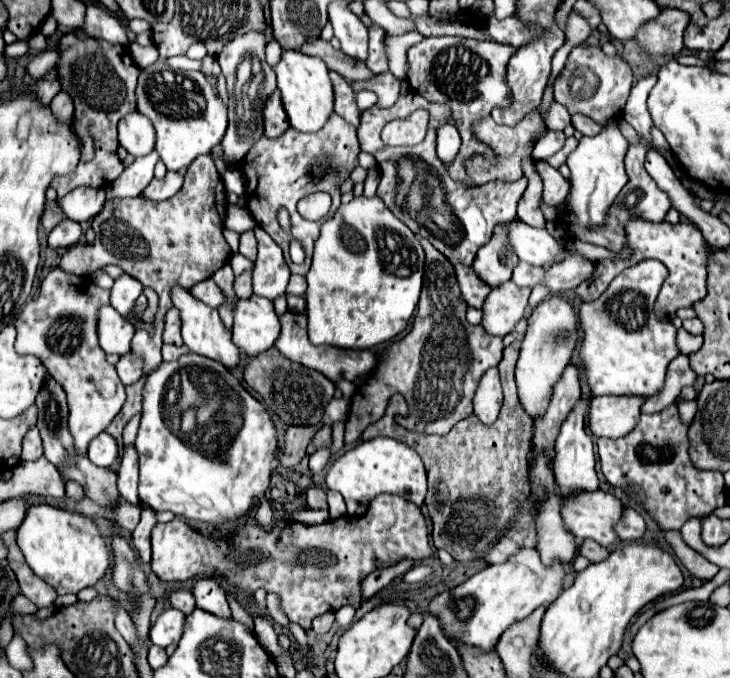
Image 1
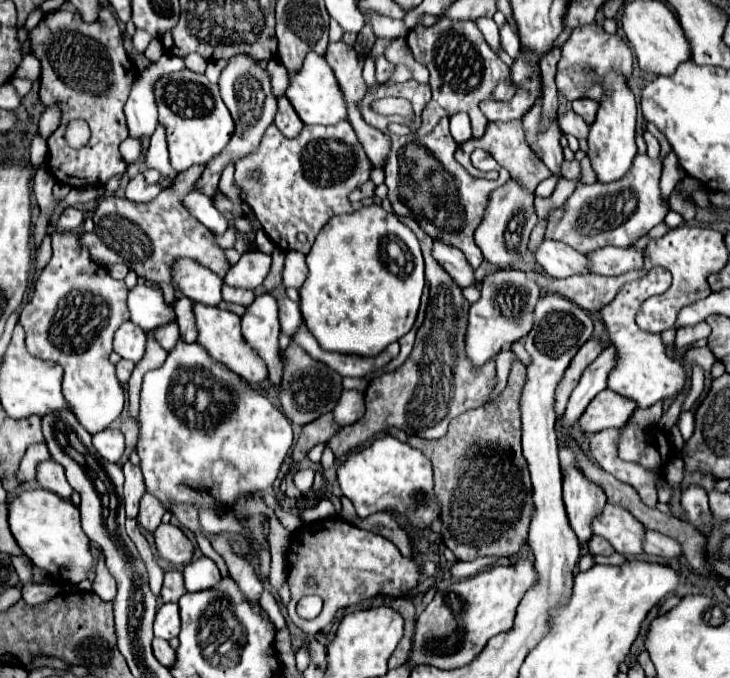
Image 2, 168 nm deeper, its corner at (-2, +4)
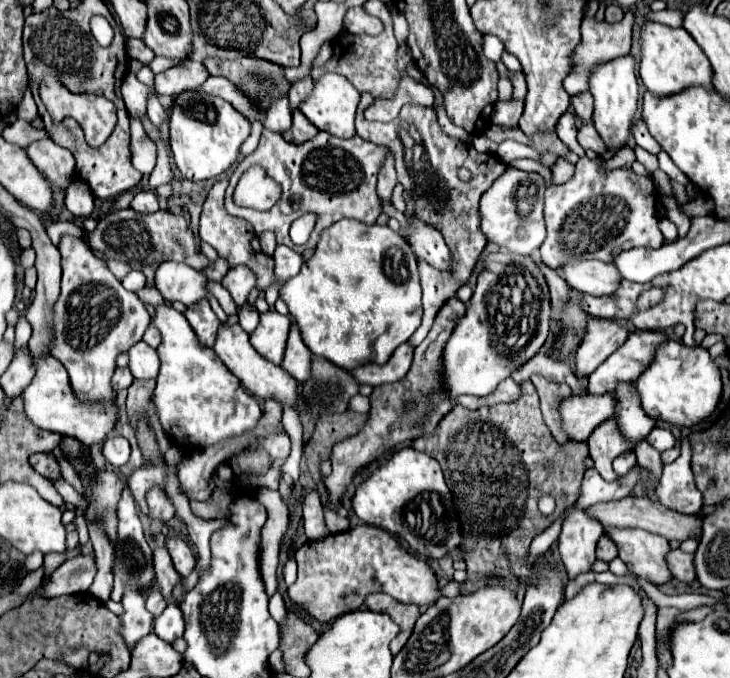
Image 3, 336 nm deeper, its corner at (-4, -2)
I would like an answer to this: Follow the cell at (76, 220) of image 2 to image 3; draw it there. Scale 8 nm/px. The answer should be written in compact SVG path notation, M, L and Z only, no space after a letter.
M74 180L66 188L66 208L76 218L90 216L90 212L94 210L94 196L92 196L92 190L88 188L88 184L84 184L82 180Z

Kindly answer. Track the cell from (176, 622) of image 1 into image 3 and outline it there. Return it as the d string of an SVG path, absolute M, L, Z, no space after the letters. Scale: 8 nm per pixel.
M170 602L166 606L166 610L154 620L154 632L166 642L174 642L184 634L184 616L178 604Z

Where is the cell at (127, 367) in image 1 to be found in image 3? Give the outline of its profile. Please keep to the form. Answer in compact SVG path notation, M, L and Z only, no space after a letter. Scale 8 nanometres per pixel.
M116 368L114 376L112 376L112 390L116 392L120 388L128 388L132 384L132 380L134 380L134 376L128 368Z

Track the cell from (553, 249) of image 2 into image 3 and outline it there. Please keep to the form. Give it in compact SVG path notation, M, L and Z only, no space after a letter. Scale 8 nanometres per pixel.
M600 260L568 262L560 268L560 274L574 290L592 296L612 294L622 282L622 276L616 272L616 266Z

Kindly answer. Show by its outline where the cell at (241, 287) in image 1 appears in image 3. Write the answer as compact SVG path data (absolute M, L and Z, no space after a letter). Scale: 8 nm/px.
M210 280L206 288L208 288L208 292L210 292L210 294L214 294L214 296L216 296L216 300L220 302L220 306L224 308L224 312L226 312L226 314L236 314L236 312L238 312L238 308L236 308L236 304L234 304L232 296L228 294L228 290L226 290L220 282L212 282L212 280Z

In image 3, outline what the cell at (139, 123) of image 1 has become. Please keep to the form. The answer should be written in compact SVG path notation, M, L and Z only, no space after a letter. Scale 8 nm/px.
M128 74L122 82L122 98L126 102L128 114L142 118L146 114L146 100L148 100L150 88L142 82L138 82L138 78L134 74Z

